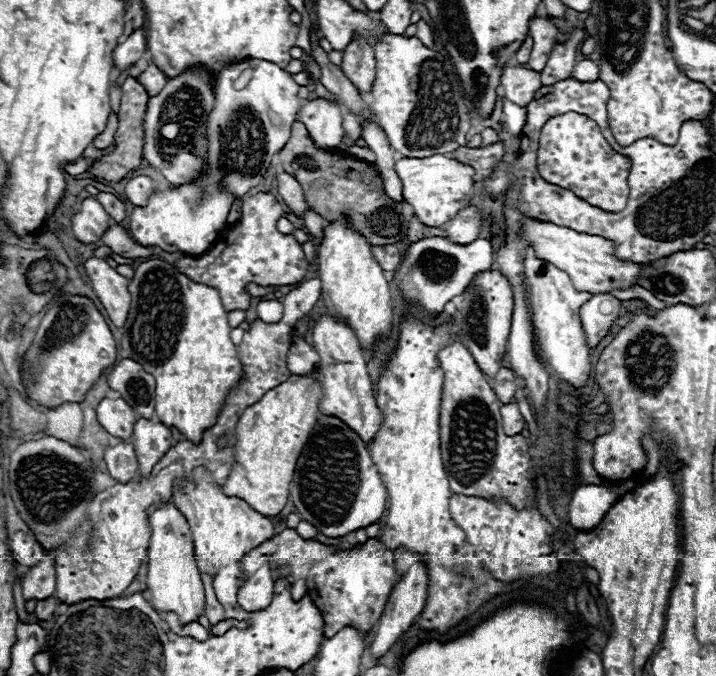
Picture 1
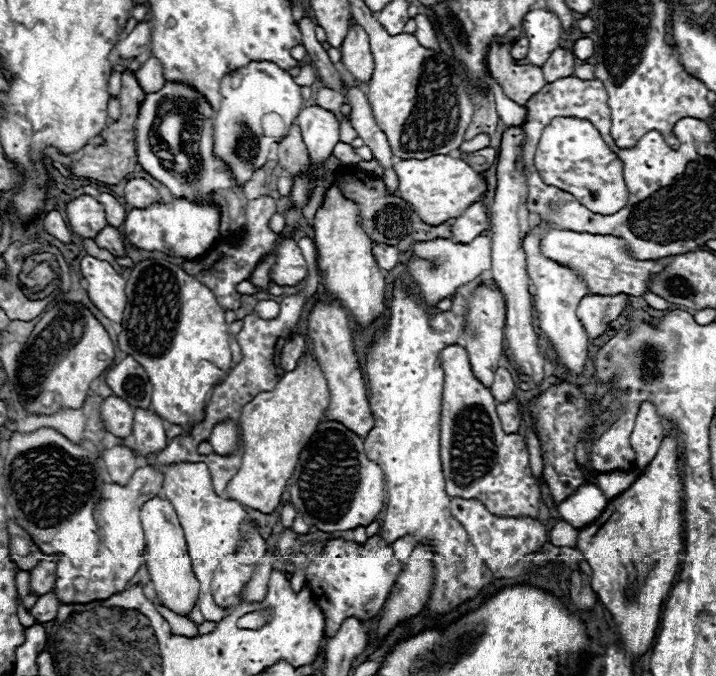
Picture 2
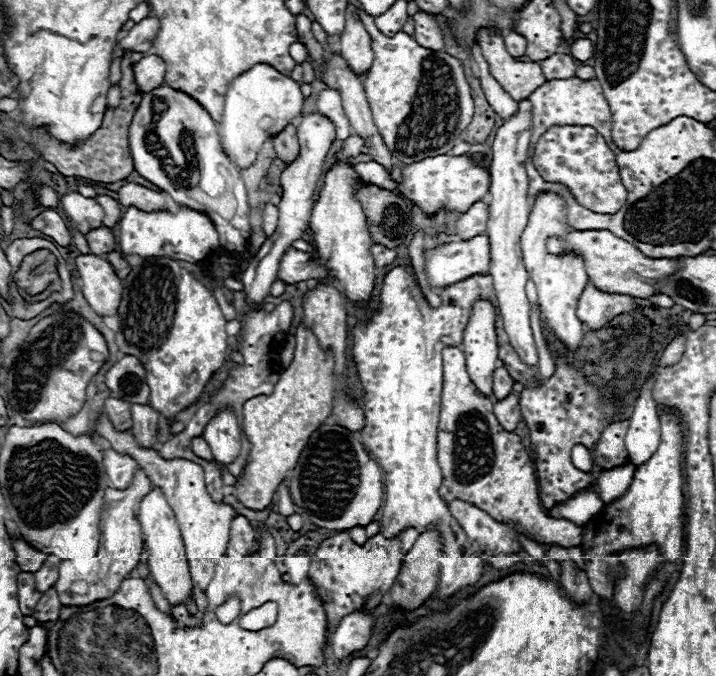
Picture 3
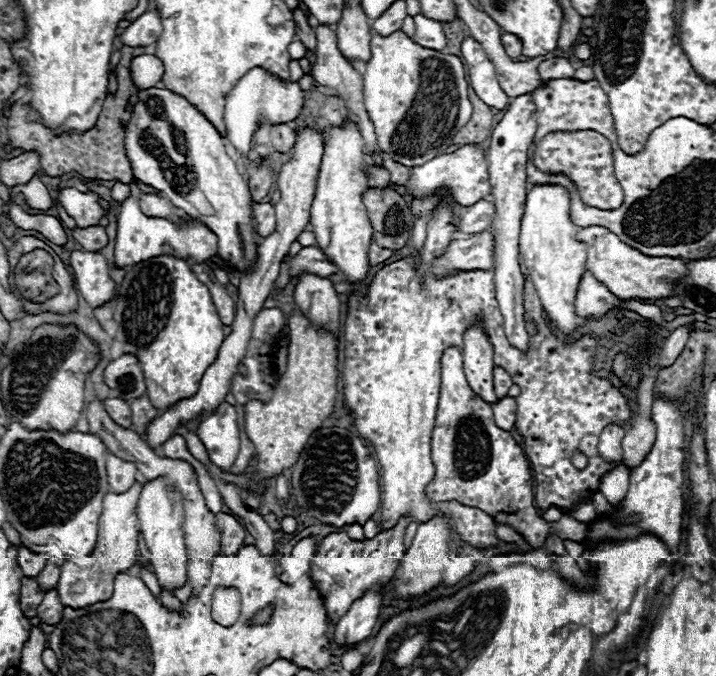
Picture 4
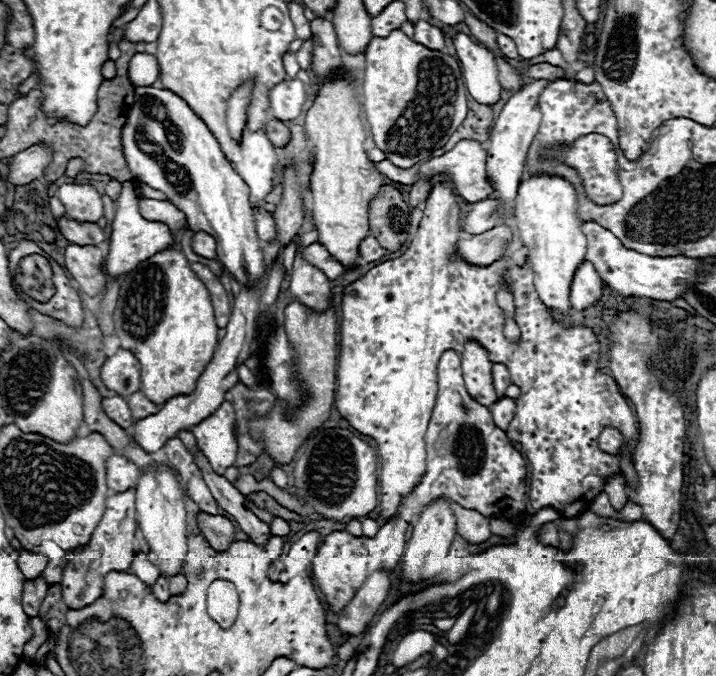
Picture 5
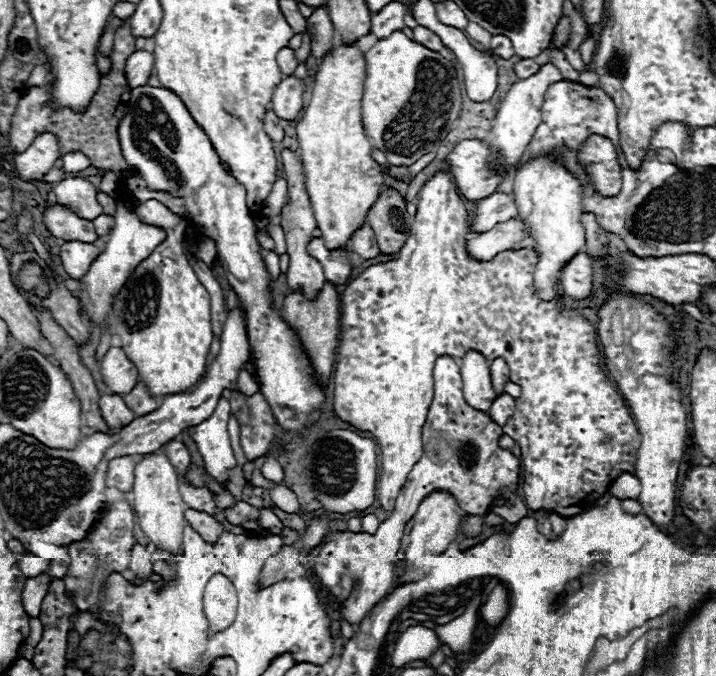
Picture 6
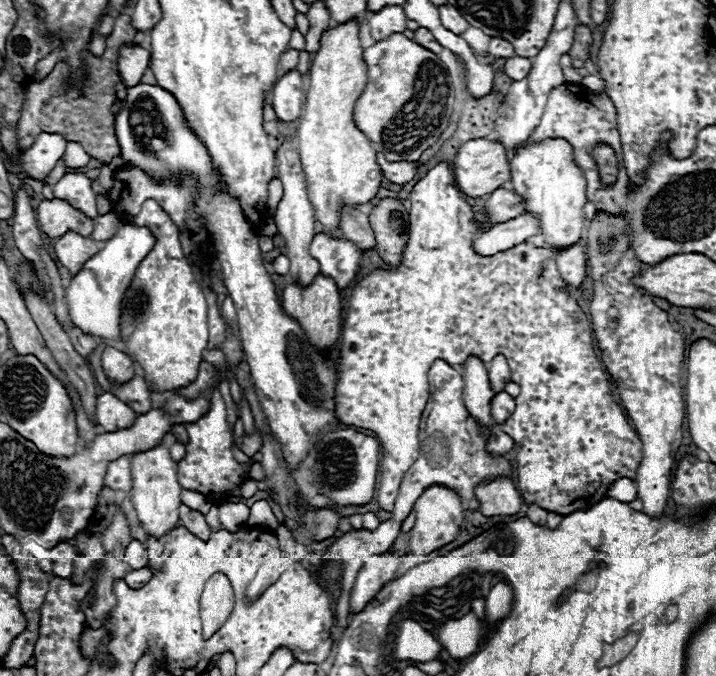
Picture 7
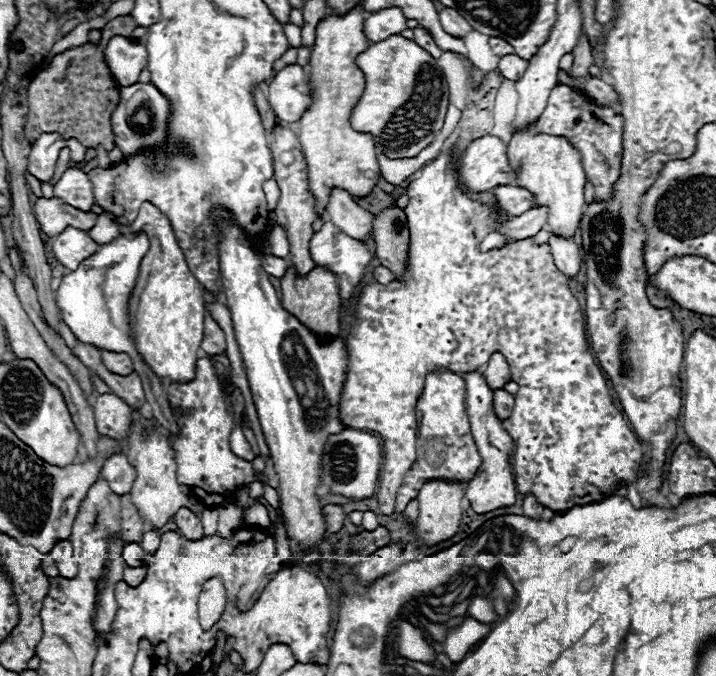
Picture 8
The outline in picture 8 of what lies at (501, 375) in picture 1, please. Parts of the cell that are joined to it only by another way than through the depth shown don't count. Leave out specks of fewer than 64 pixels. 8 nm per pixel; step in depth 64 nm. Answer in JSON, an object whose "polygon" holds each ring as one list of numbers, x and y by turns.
{"polygon":[[492,354,488,364,482,368,482,376,486,380,486,384,496,390,496,386,504,386,510,382,510,368,508,368,508,362,502,354]]}

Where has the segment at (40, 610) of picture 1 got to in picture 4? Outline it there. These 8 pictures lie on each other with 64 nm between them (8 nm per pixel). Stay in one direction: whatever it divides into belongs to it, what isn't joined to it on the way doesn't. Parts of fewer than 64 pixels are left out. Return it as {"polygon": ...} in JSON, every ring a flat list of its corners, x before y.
{"polygon":[[52,588,44,594,44,600,40,602,36,616,46,624,58,624,62,620,62,610,64,610,64,604,58,598,58,590]]}

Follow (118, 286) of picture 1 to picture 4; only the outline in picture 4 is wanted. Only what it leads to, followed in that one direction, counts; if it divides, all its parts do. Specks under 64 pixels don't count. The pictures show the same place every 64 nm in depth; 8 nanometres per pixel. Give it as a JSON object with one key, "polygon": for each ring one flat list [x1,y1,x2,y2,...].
{"polygon":[[72,250,70,266,74,270,74,280,78,292,96,308,112,298,114,282,108,274,108,262,102,252]]}

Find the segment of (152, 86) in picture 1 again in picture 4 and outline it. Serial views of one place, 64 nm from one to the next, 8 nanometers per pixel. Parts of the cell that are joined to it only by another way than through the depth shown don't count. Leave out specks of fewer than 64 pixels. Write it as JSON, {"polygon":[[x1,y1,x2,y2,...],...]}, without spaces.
{"polygon":[[142,54,132,58,130,74,132,74,132,82,136,82,138,88,152,88,156,86,156,82,162,80,164,66,156,56]]}

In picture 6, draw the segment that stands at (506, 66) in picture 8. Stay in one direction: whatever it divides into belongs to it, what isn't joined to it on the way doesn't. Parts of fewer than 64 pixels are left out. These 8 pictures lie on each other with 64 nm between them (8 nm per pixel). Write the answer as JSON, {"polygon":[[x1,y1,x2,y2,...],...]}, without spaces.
{"polygon":[[522,58,520,62,514,64,514,74,516,74,516,78,522,80,522,78,532,76,538,68,540,68,540,66,538,66,534,60,530,60,530,58]]}

